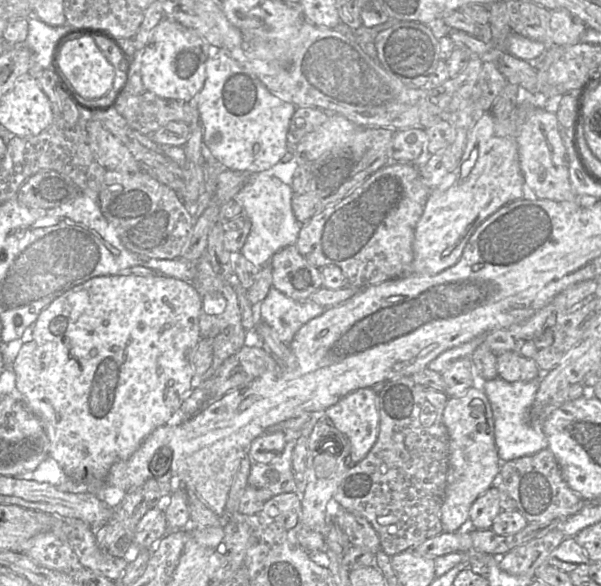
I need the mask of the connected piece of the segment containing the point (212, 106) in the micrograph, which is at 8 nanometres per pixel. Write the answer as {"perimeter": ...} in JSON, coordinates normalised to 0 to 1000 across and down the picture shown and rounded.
{"perimeter":[[[349,77],[343,137],[324,166],[324,184],[338,222],[338,242],[353,266],[374,287],[413,297],[429,297],[468,276],[478,254],[478,227],[494,183],[471,172],[428,133],[416,119],[388,101],[374,85]]]}

